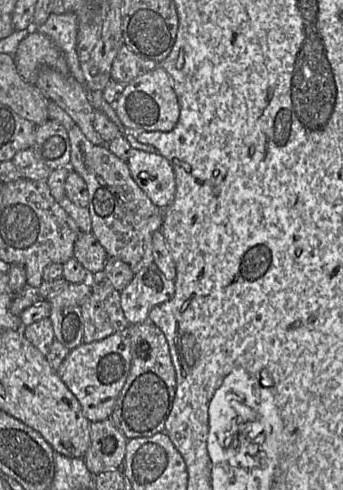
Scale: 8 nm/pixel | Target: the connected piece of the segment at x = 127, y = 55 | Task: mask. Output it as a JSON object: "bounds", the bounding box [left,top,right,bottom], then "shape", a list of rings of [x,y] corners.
{"bounds":[111,44,159,84],"shape":[[[125,44],[119,49],[111,68],[111,79],[127,84],[134,78],[153,70],[159,63],[142,58],[130,50]]]}

